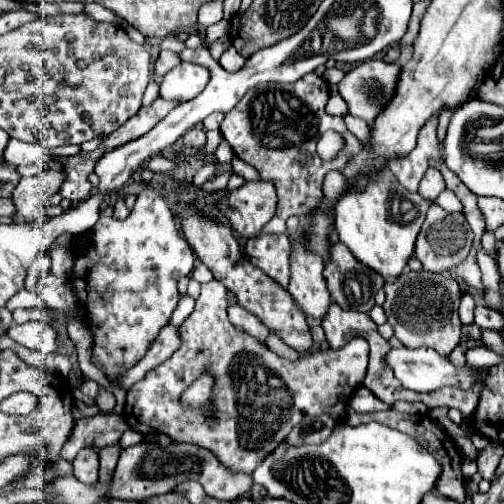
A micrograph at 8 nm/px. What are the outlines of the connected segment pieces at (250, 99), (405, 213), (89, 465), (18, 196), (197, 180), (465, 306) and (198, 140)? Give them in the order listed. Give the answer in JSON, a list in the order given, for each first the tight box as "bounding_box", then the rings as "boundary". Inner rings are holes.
[{"bounding_box":[220,74,362,234],"boundary":[[[306,74],[300,80],[292,82],[292,84],[278,84],[278,82],[268,82],[264,86],[256,86],[252,90],[248,90],[244,94],[244,98],[226,114],[220,132],[224,136],[224,140],[230,142],[232,150],[236,152],[236,156],[240,160],[244,160],[246,164],[252,164],[262,180],[270,180],[278,192],[278,210],[276,216],[262,228],[260,234],[284,234],[286,232],[286,220],[294,214],[298,216],[306,216],[308,212],[312,212],[314,206],[318,206],[318,202],[322,200],[322,182],[324,176],[330,170],[342,170],[348,164],[348,158],[358,154],[362,150],[362,142],[346,128],[344,118],[338,116],[330,116],[324,112],[328,100],[328,84],[324,78],[316,76],[316,74]],[[326,130],[338,130],[344,134],[346,138],[346,152],[348,154],[340,154],[338,158],[334,158],[332,162],[324,162],[314,150],[316,150],[316,142],[318,138],[326,132]]]},{"bounding_box":[334,182,430,278],"boundary":[[[370,182],[362,190],[346,190],[334,208],[334,226],[338,230],[338,238],[348,250],[368,268],[374,268],[384,278],[396,278],[402,274],[406,262],[414,254],[414,242],[424,222],[426,210],[430,202],[424,200],[420,194],[412,194],[398,182]]]},{"bounding_box":[74,448,98,484],"boundary":[[[90,448],[80,450],[74,458],[74,476],[84,484],[98,484],[98,454]]]},{"bounding_box":[12,168,68,222],"boundary":[[[48,168],[38,176],[22,178],[12,194],[12,200],[18,208],[16,216],[26,222],[44,222],[46,212],[42,204],[62,188],[62,182],[66,182],[66,178],[68,176],[64,168]]]},{"bounding_box":[194,162,218,190],"boundary":[[[210,162],[210,164],[206,164],[206,166],[202,166],[202,168],[198,170],[198,174],[194,176],[194,186],[196,186],[196,190],[200,190],[200,186],[216,174],[216,168],[218,168],[218,162]]]},{"bounding_box":[460,292,474,326],"boundary":[[[466,292],[462,296],[462,302],[460,302],[460,322],[464,326],[472,326],[474,324],[474,298]]]},{"bounding_box":[182,130,206,146],"boundary":[[[188,130],[182,138],[184,146],[202,146],[206,142],[206,136],[204,136],[204,130]]]}]

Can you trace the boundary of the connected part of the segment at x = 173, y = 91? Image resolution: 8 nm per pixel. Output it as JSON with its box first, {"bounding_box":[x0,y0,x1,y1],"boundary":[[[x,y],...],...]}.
{"bounding_box":[160,62,208,100],"boundary":[[[180,62],[176,68],[166,72],[160,82],[160,98],[164,100],[190,100],[208,84],[208,70],[192,62]]]}

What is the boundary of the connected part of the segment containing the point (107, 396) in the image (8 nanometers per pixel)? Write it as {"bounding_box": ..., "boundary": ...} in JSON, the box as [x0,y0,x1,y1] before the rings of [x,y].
{"bounding_box":[96,390,116,412],"boundary":[[[100,390],[98,396],[96,396],[96,404],[100,408],[100,412],[112,412],[114,406],[116,406],[116,398],[112,392],[108,390]]]}

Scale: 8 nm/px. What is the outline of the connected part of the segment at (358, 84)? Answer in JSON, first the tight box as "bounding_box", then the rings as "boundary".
{"bounding_box":[338,58,402,126],"boundary":[[[372,58],[368,62],[358,64],[350,72],[346,72],[344,78],[338,82],[338,92],[348,104],[348,114],[362,118],[368,126],[374,126],[374,120],[378,118],[378,114],[388,106],[388,102],[396,94],[400,70],[402,68],[398,64],[388,64],[382,58]]]}

